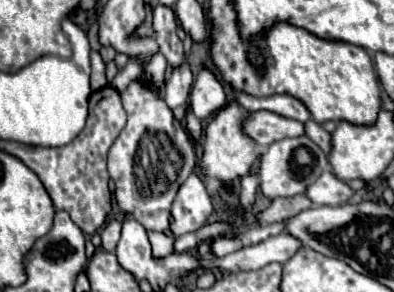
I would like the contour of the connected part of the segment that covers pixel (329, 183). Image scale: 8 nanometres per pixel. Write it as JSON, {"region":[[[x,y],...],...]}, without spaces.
{"region":[[[326,170],[308,190],[306,196],[316,204],[316,206],[338,206],[338,204],[346,204],[352,198],[354,190],[338,180],[338,176],[334,176],[334,172]]]}

